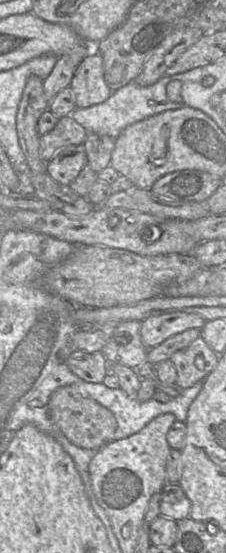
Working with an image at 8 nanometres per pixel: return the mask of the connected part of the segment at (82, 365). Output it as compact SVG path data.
M74 350L66 364L71 372L86 382L102 383L110 370L110 364L101 351Z

